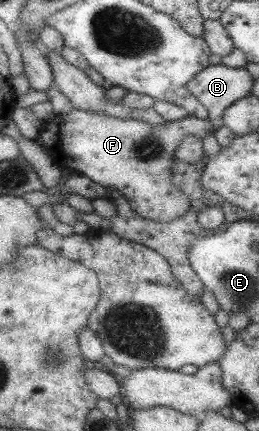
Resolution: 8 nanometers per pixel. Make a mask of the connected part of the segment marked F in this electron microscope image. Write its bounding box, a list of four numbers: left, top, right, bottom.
[38,108,215,223]

